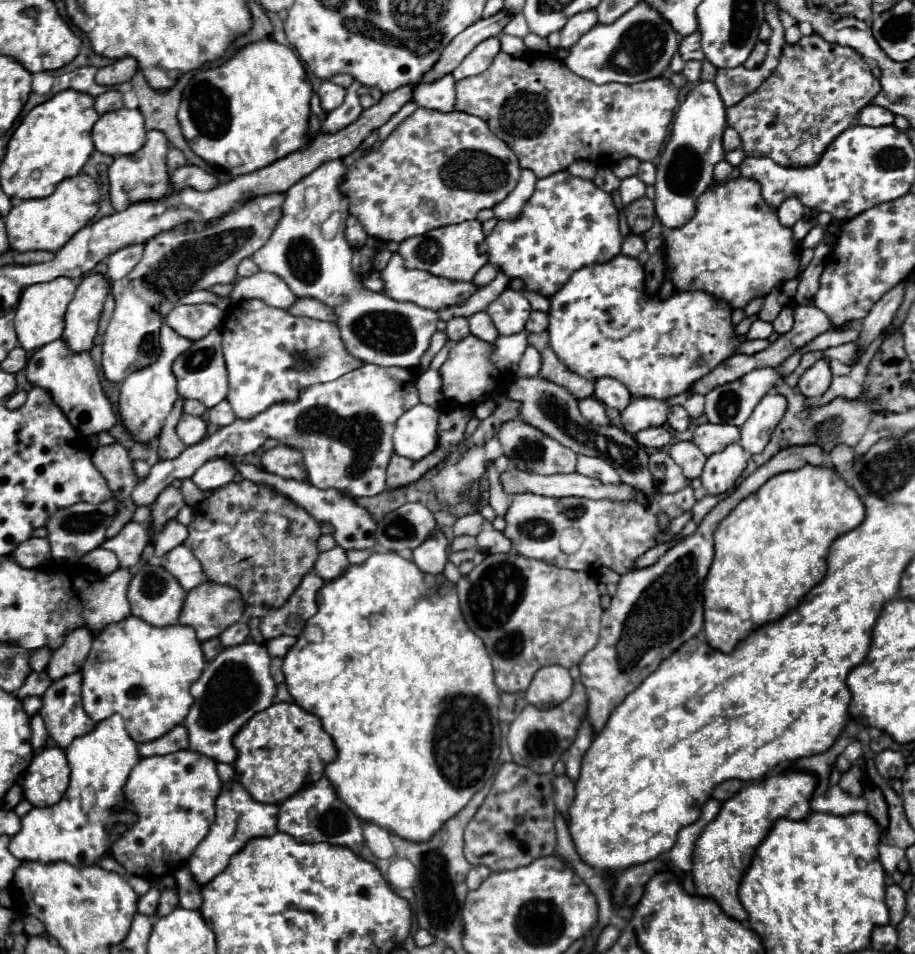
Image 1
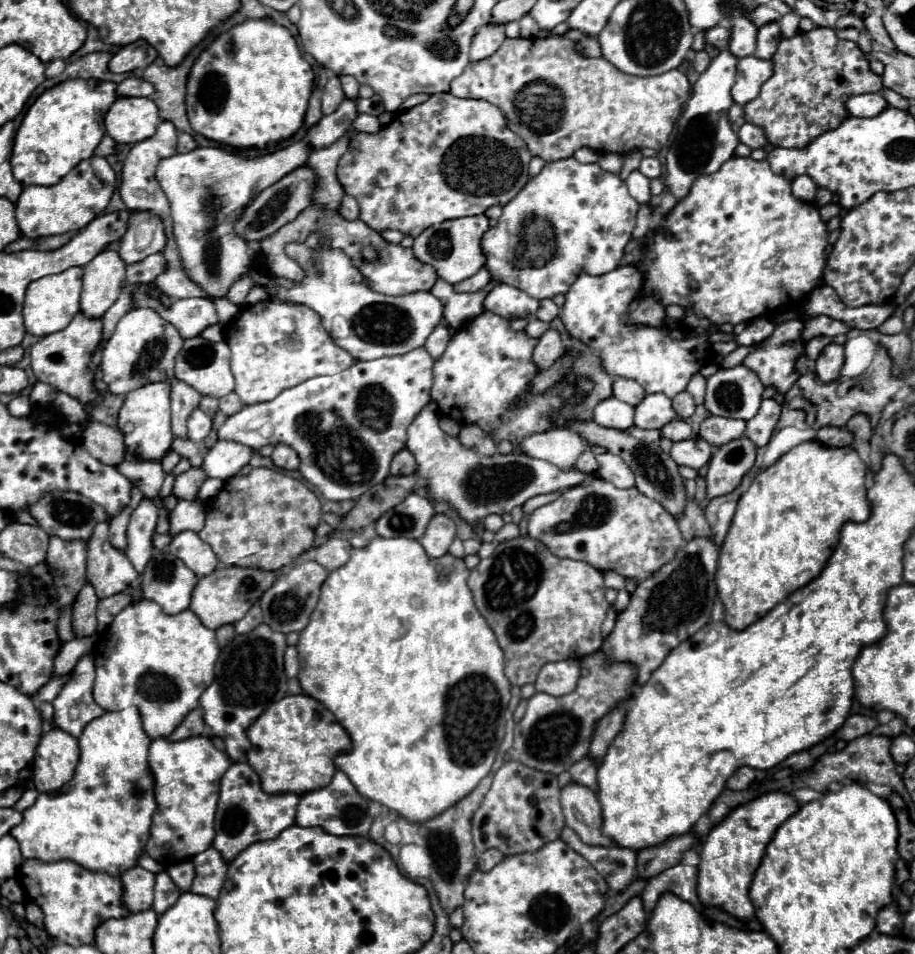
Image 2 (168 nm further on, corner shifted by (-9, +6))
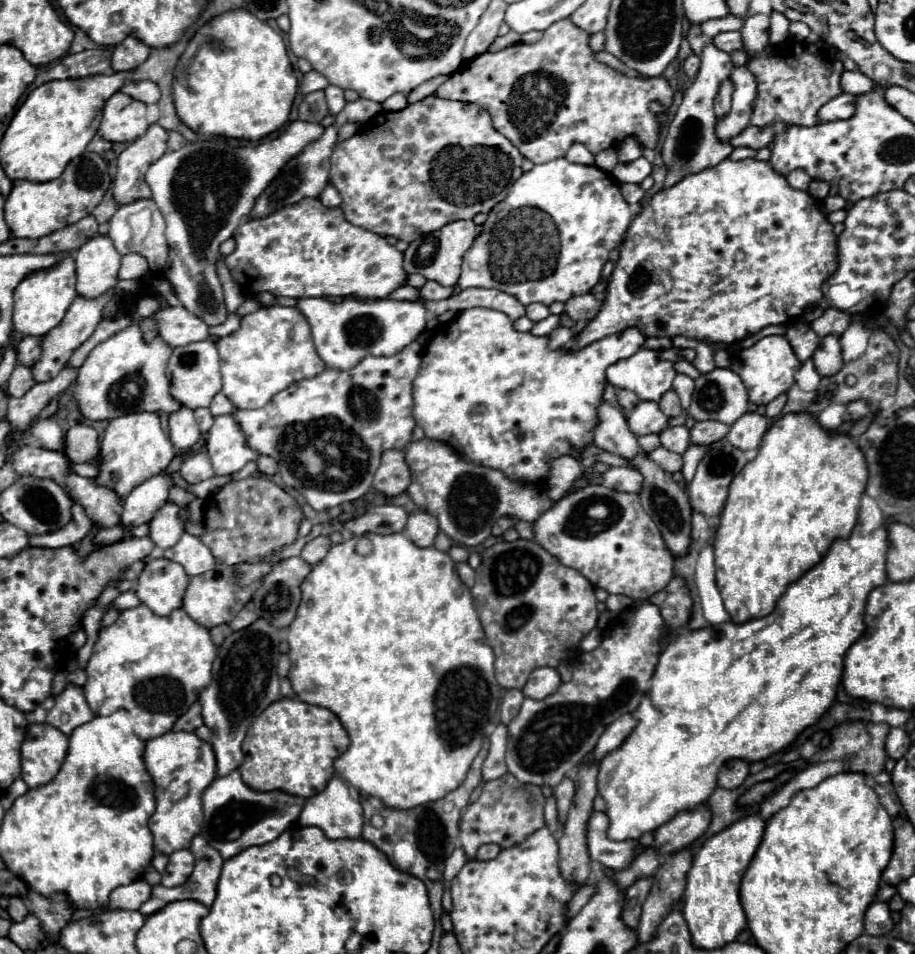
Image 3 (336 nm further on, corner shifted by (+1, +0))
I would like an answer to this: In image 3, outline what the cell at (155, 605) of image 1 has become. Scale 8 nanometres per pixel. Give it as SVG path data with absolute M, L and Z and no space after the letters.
M153 559L147 561L139 575L137 597L155 615L169 615L181 607L187 583L189 575L185 575L185 569L179 563L169 559Z

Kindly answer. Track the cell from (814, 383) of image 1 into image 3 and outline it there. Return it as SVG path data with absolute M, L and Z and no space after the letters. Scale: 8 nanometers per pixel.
M835 335L823 337L821 345L813 353L813 363L815 363L815 369L817 369L817 373L821 377L835 375L845 365L843 363L843 355L841 355L839 337L835 337Z

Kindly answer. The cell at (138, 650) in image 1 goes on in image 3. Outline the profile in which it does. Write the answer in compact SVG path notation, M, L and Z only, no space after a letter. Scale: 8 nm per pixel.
M139 605L135 609L121 611L119 619L101 629L93 647L93 655L87 663L87 683L83 687L85 699L95 715L111 715L117 709L137 711L135 735L143 741L167 733L175 721L199 699L199 693L211 683L211 663L217 655L217 647L211 641L209 629L193 621L183 609L159 617L149 607Z

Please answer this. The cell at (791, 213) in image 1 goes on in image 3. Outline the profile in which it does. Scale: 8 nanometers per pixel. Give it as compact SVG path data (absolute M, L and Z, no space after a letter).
M797 169L797 171L791 171L791 173L787 175L787 181L789 181L789 185L791 185L793 189L807 189L809 183L811 183L811 177L809 177L805 171Z

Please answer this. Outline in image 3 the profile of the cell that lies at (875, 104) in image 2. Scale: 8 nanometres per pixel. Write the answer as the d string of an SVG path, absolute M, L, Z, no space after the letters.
M841 93L841 95L837 95L835 99L831 99L829 103L825 103L825 105L817 111L819 121L849 119L849 117L853 115L853 111L855 111L853 101L855 101L855 95L849 95L849 93Z

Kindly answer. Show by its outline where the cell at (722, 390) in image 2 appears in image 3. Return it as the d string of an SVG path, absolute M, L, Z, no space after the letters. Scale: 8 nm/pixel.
M713 369L695 379L695 393L687 413L695 421L715 419L733 425L747 413L747 389L731 369Z

